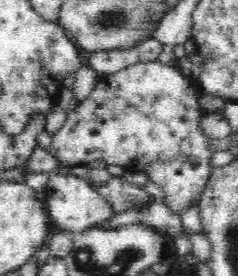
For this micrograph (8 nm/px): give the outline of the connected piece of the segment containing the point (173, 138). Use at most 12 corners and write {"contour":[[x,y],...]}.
{"contour":[[176,68],[100,75],[48,152],[142,173],[174,216],[212,175],[215,140]]}

